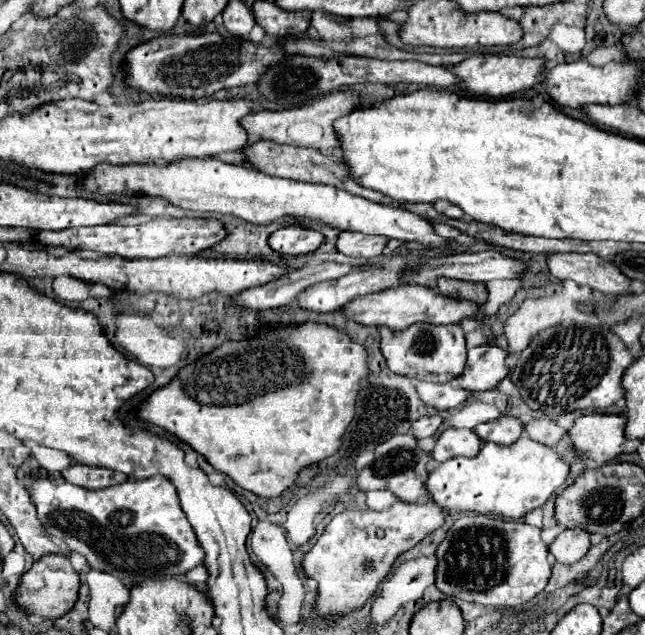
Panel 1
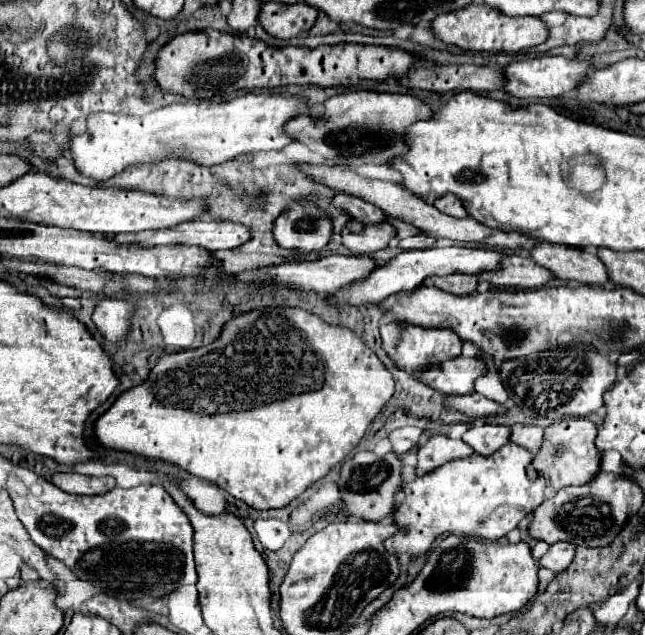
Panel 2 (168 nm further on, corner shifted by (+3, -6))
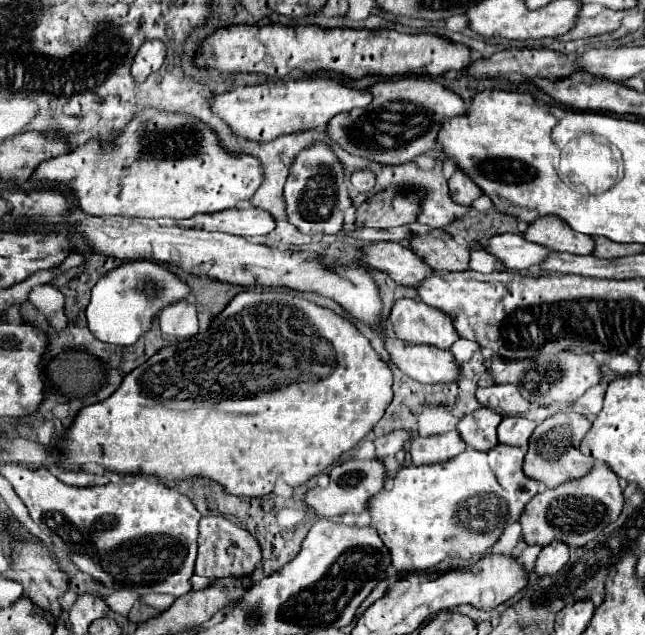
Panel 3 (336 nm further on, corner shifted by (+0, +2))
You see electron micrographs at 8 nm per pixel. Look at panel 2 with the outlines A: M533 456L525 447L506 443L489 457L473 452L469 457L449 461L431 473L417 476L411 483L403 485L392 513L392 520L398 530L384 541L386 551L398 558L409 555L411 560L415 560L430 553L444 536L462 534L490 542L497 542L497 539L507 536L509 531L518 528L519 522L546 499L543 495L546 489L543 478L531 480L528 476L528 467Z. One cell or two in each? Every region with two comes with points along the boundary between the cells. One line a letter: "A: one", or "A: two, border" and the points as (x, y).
A: one

